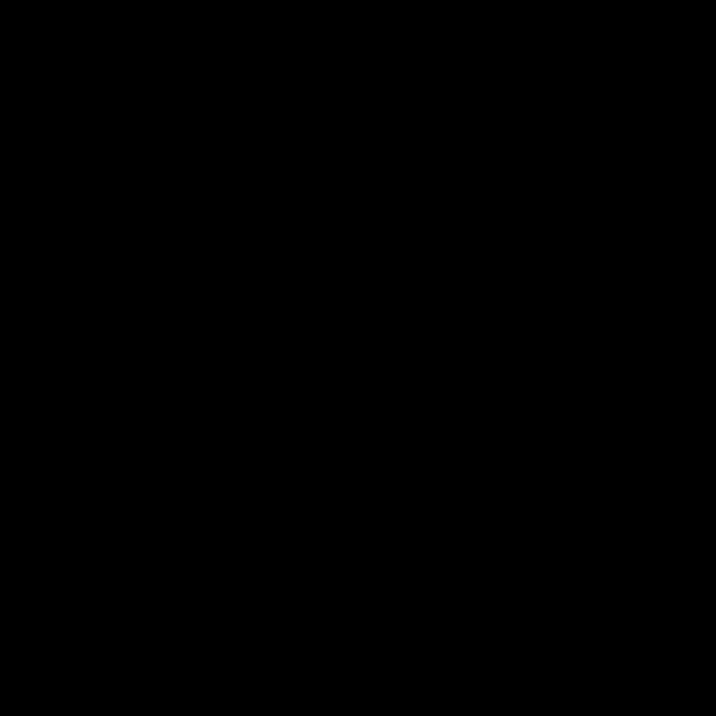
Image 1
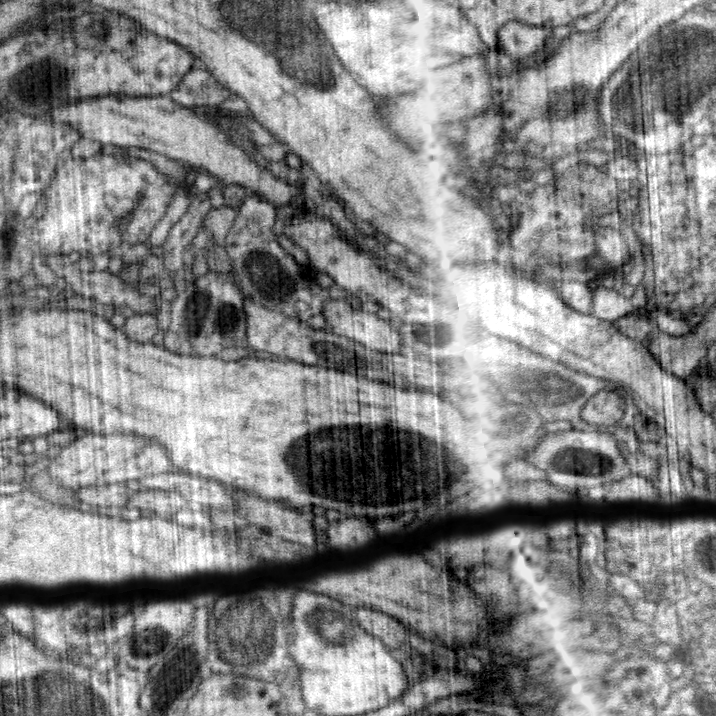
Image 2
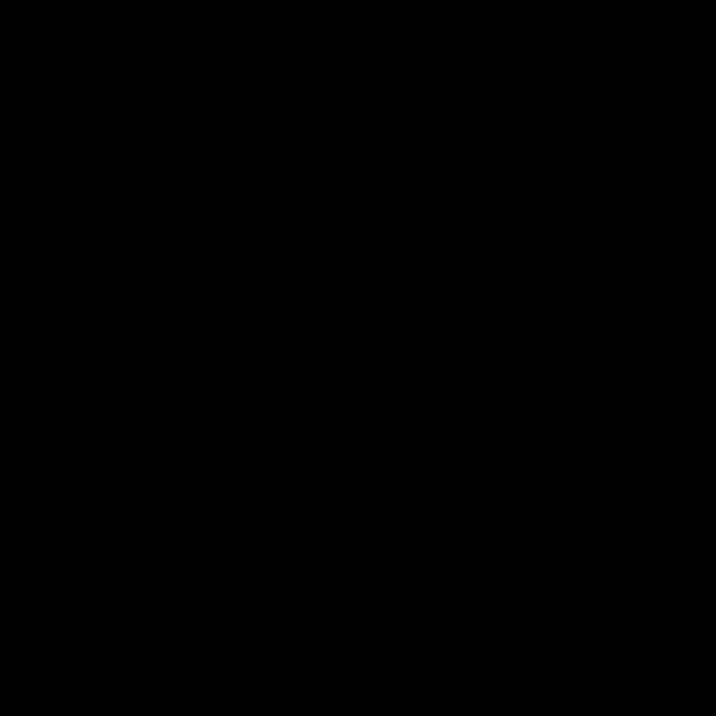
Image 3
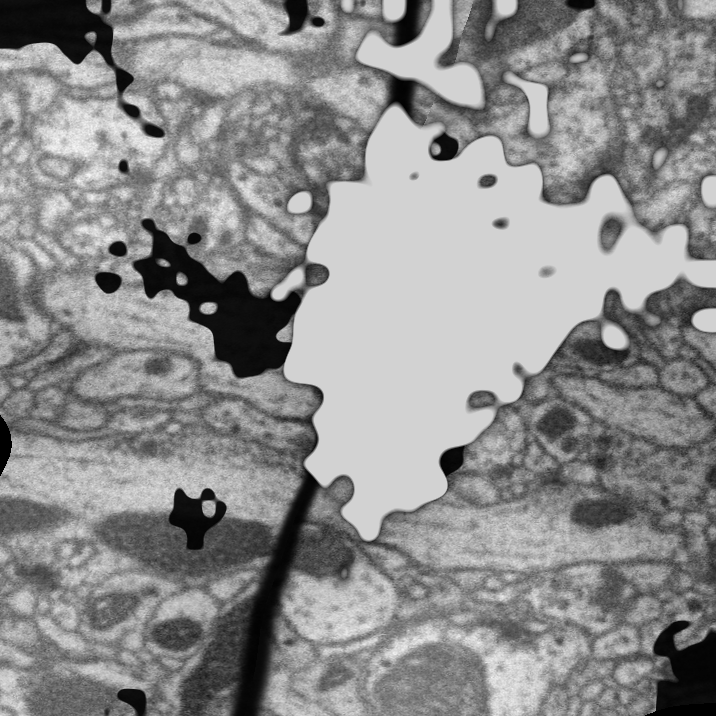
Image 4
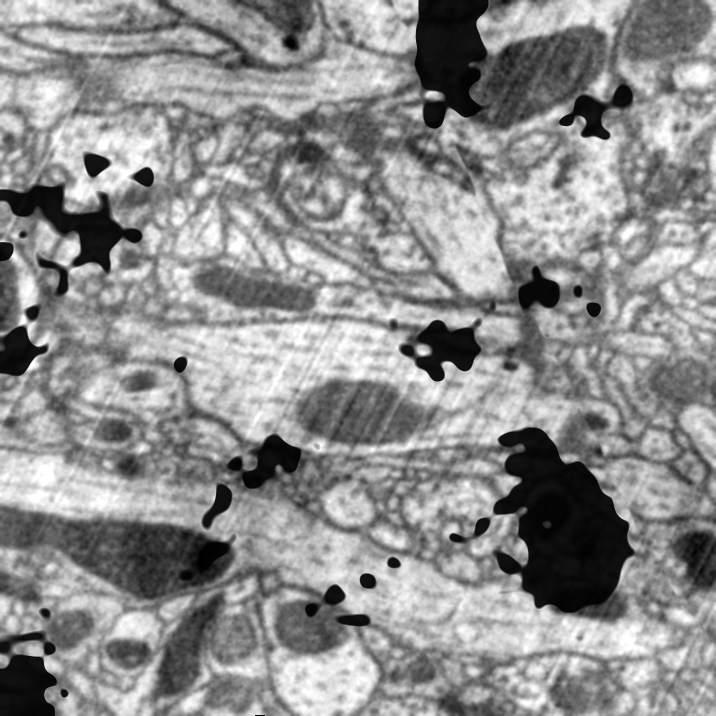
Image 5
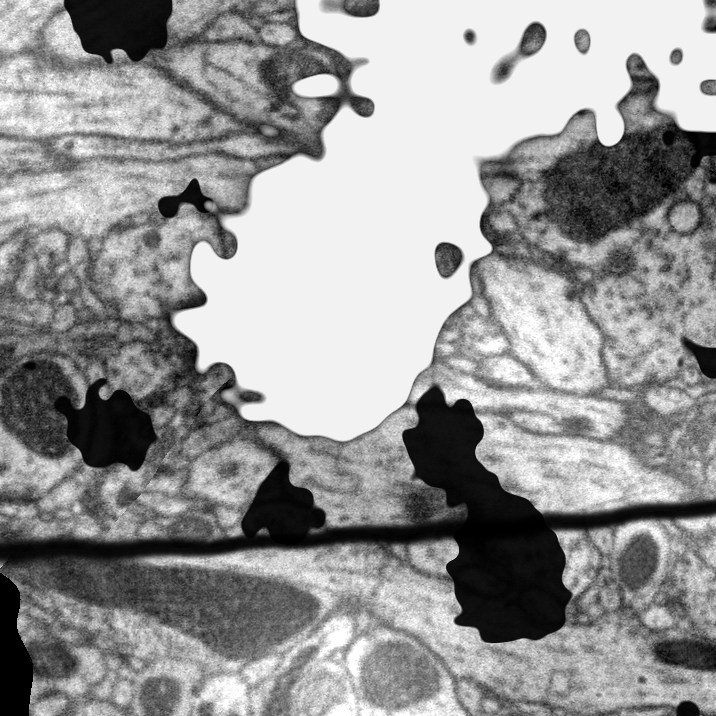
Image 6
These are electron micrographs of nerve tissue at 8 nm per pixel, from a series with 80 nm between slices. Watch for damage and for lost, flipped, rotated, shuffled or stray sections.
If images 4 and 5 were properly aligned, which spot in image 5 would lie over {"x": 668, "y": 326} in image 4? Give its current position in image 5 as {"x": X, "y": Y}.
{"x": 645, "y": 395}

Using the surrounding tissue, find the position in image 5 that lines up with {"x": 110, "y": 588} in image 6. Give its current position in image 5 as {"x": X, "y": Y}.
{"x": 22, "y": 534}

